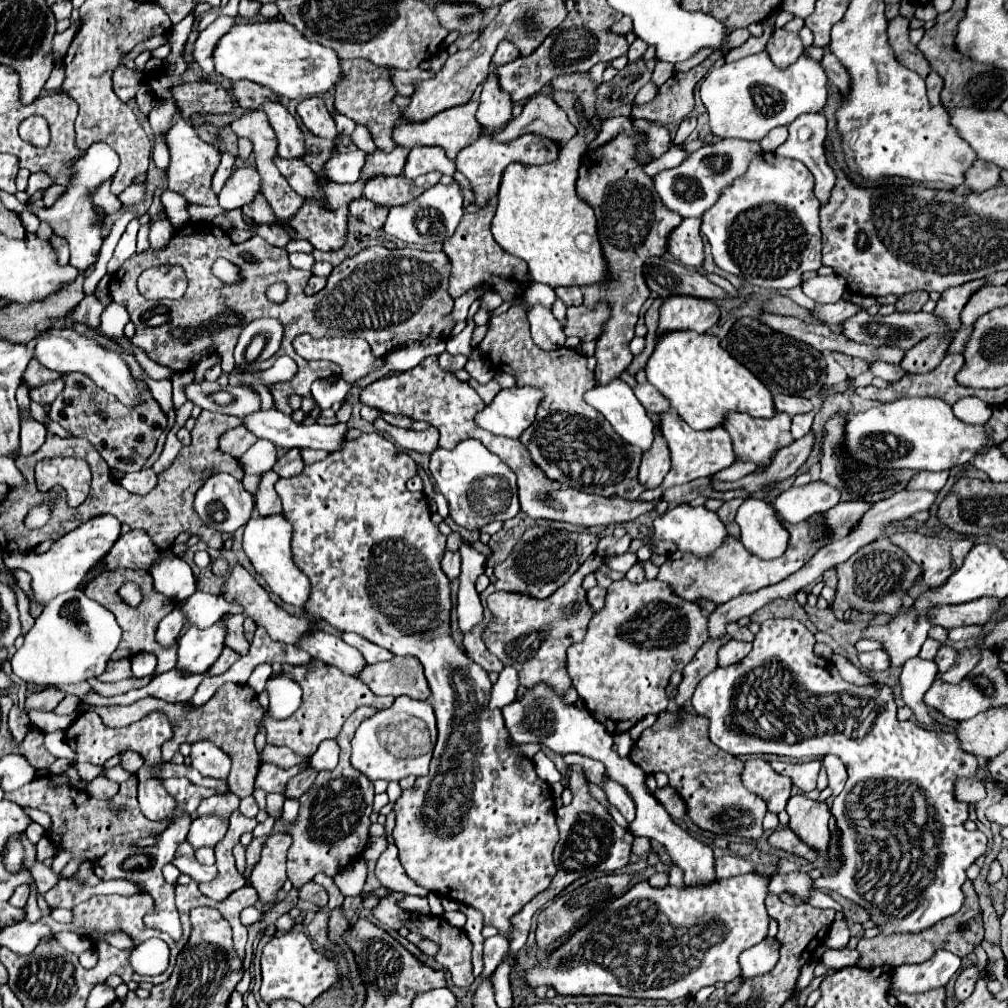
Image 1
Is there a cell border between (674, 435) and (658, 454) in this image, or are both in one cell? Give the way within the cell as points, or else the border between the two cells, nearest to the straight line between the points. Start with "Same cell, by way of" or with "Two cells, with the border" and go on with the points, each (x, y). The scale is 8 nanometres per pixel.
Two cells, with the border (644, 490), (655, 490), (657, 487), (660, 487), (671, 468), (667, 442), (663, 439), (658, 426), (656, 426)

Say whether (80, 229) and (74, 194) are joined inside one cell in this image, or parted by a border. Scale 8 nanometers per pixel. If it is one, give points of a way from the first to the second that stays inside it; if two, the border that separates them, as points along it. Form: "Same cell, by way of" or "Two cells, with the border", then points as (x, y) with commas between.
Same cell, by way of (68, 213)

